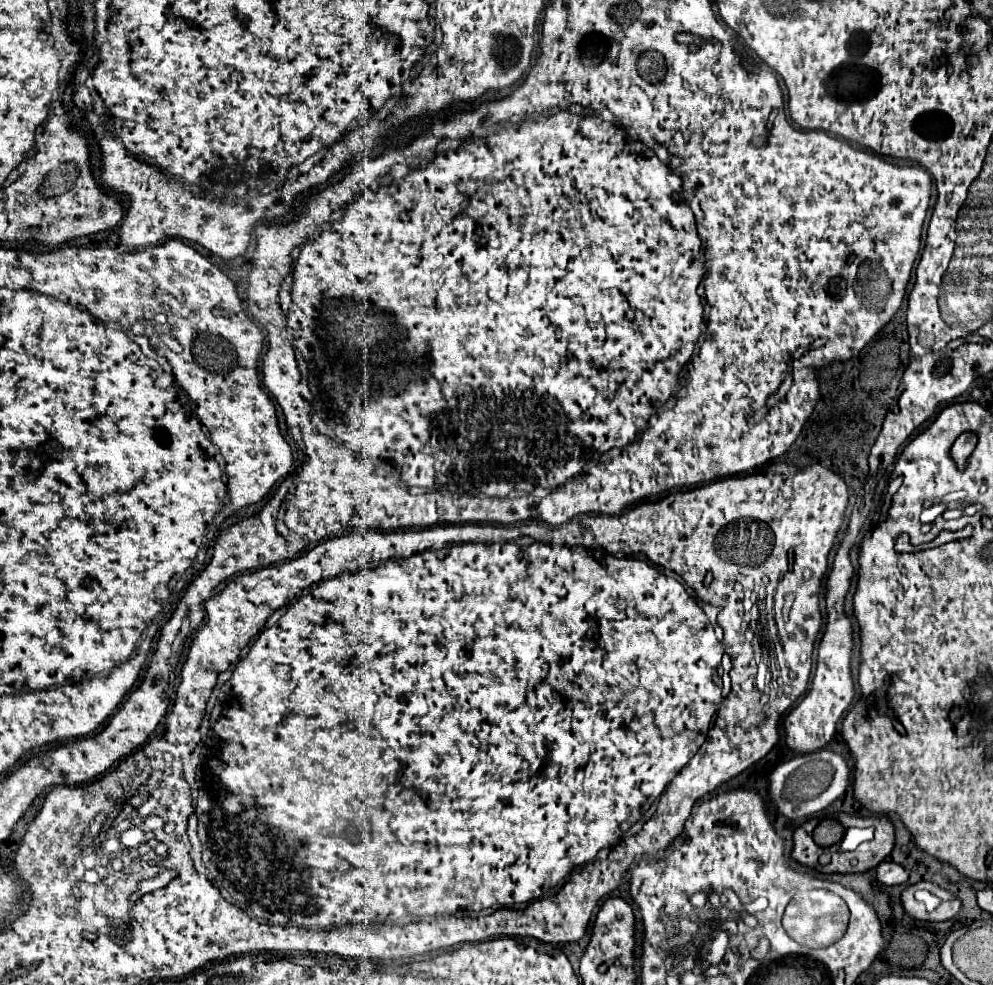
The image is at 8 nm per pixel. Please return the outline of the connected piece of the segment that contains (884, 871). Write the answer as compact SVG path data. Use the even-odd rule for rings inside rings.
M883 861L875 869L875 873L877 873L877 881L883 883L883 885L901 885L901 883L905 883L909 879L907 871L901 865L889 863L889 861Z

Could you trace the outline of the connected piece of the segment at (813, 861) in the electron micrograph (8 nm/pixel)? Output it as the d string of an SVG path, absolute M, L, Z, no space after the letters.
M875 817L873 819L873 827L875 827L875 837L863 845L859 845L855 851L849 851L849 853L839 853L839 847L833 845L833 847L817 847L811 833L813 833L813 823L807 821L803 823L801 827L797 827L795 835L793 835L793 859L805 867L813 867L817 869L819 873L865 873L869 869L875 869L893 849L895 845L895 831L893 831L893 825L887 817Z

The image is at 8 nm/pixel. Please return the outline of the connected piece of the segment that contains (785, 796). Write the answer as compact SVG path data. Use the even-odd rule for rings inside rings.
M821 749L807 755L797 755L773 769L769 775L769 799L775 805L777 813L795 821L801 817L811 817L825 807L829 807L837 797L841 797L849 783L847 761L829 749Z

